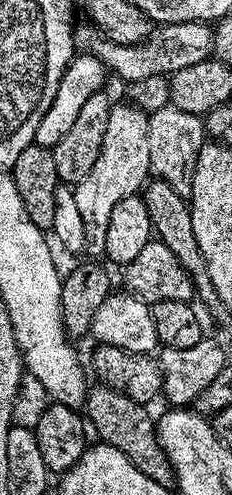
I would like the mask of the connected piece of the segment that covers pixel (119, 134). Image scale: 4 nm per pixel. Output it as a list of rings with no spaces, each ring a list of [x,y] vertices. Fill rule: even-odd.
[[[117,103],[112,104],[100,154],[97,155],[92,170],[74,186],[78,214],[81,215],[84,227],[83,244],[86,251],[91,252],[88,254],[103,253],[105,234],[109,231],[109,215],[113,213],[113,207],[121,198],[132,196],[136,191],[142,190],[143,180],[151,173],[147,118],[148,114],[142,113],[134,106],[125,103],[121,106]]]

